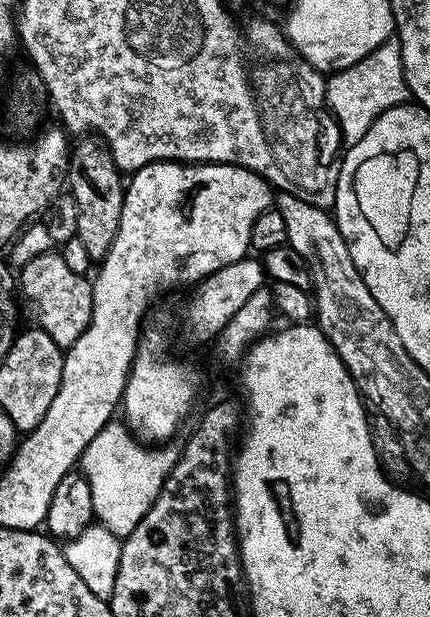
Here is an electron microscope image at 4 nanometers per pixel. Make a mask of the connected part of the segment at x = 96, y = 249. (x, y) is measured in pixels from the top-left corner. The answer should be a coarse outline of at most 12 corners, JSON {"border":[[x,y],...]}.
{"border":[[82,135],[68,153],[80,243],[101,263],[116,239],[124,177]]}

